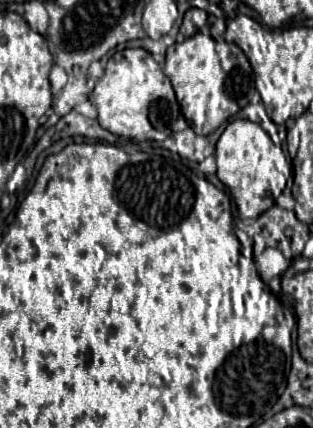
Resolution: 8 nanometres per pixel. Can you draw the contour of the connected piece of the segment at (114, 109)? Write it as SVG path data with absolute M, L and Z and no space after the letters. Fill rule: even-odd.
M123 49L107 61L105 75L93 89L93 105L97 107L99 123L107 131L133 141L167 139L171 135L171 125L181 115L171 81L145 49Z

